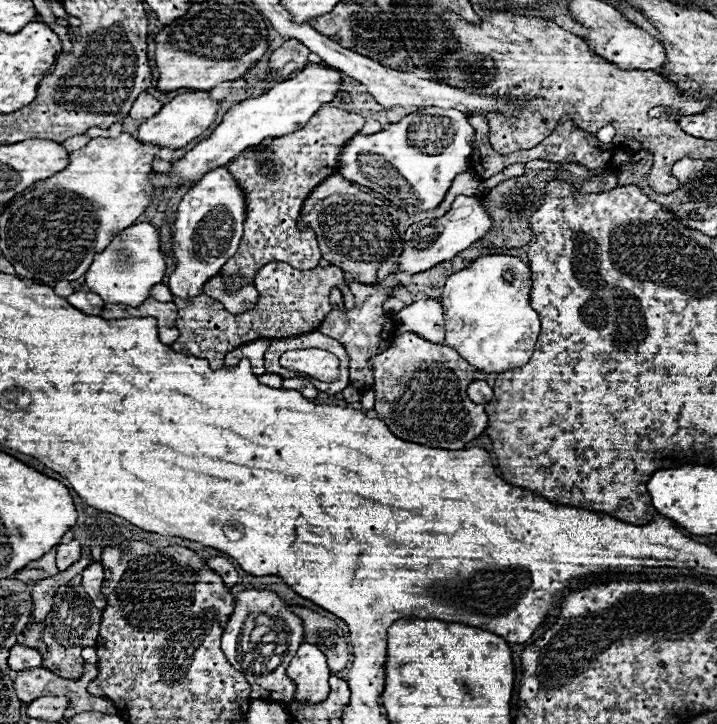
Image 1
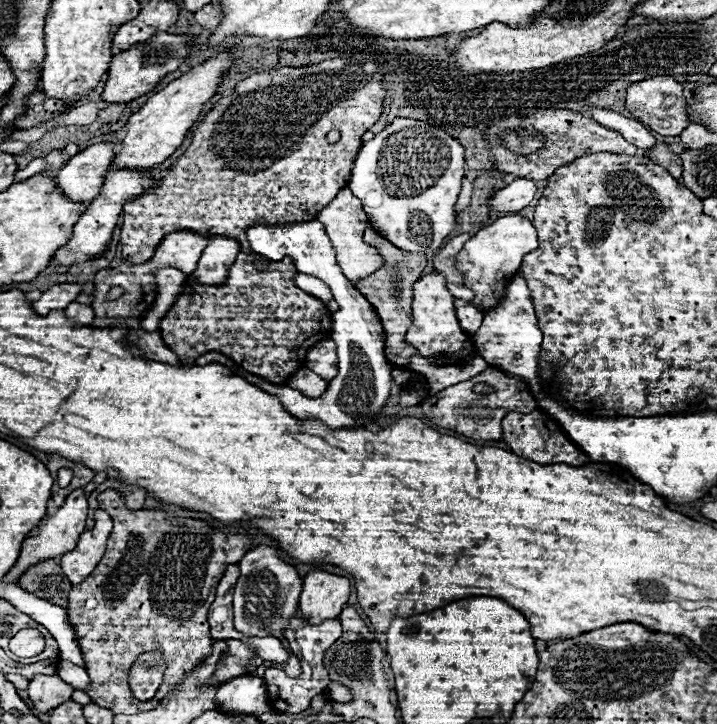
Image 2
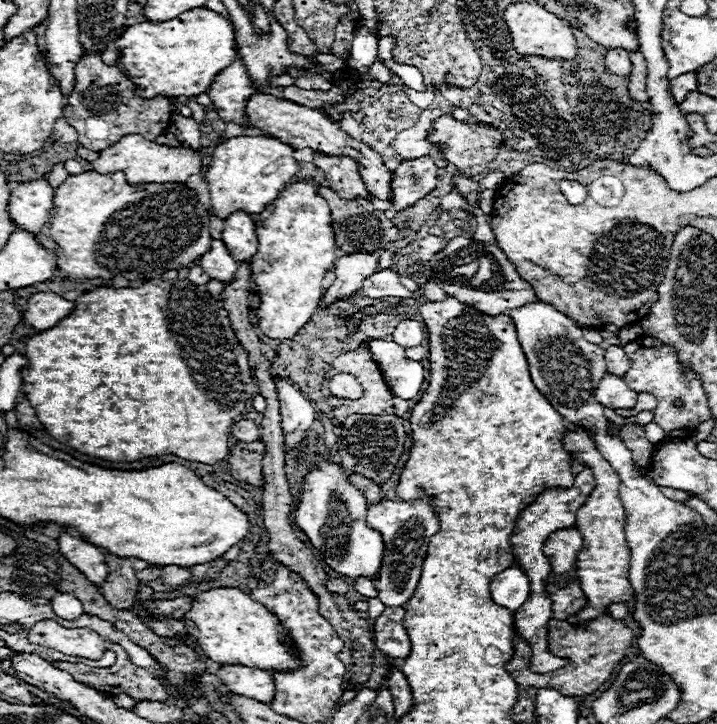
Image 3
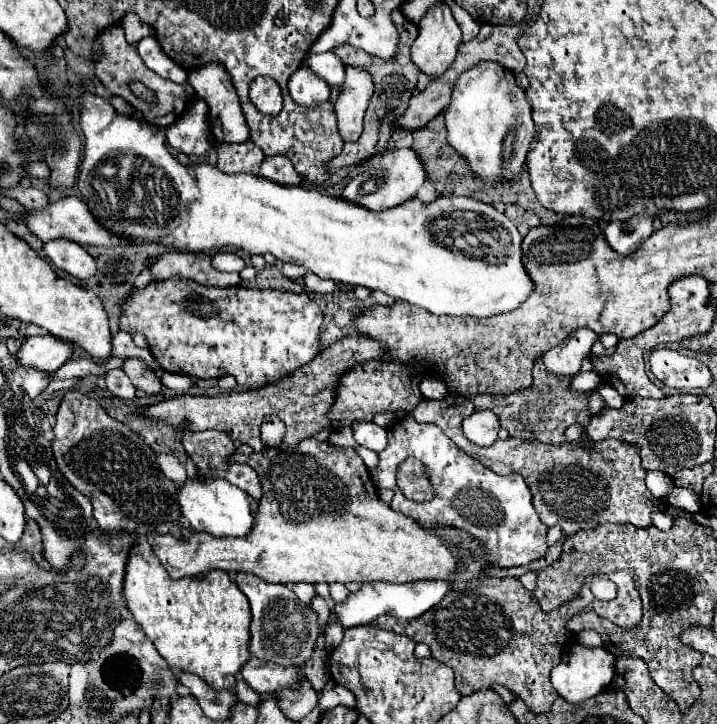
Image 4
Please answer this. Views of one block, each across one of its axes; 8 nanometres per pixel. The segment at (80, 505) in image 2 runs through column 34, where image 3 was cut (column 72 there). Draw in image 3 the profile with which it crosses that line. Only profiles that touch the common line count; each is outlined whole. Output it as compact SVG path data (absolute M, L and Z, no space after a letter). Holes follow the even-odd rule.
M62 528L58 536L58 546L60 552L68 558L68 562L72 562L90 582L96 584L104 582L108 574L108 566L104 562L104 554L100 552L100 548L86 542L82 536L70 534L68 528Z

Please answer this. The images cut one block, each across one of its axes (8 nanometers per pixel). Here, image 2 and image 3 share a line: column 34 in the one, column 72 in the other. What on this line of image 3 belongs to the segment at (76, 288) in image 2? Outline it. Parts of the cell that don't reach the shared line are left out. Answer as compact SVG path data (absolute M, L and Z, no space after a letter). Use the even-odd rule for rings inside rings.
M38 292L24 306L24 322L36 330L46 330L56 326L72 310L74 310L74 302L54 292Z

